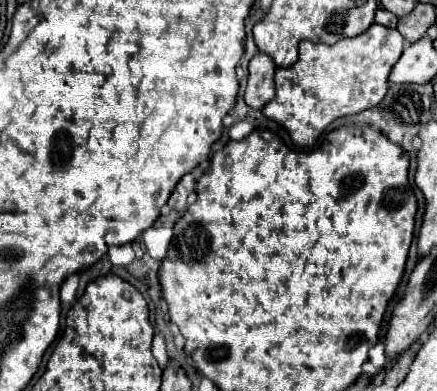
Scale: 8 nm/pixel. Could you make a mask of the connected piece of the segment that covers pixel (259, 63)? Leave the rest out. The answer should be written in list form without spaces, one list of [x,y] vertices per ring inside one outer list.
[[[257,53],[249,61],[249,77],[247,77],[247,89],[245,89],[245,103],[251,109],[263,109],[265,103],[269,103],[275,95],[275,63],[269,55]]]

